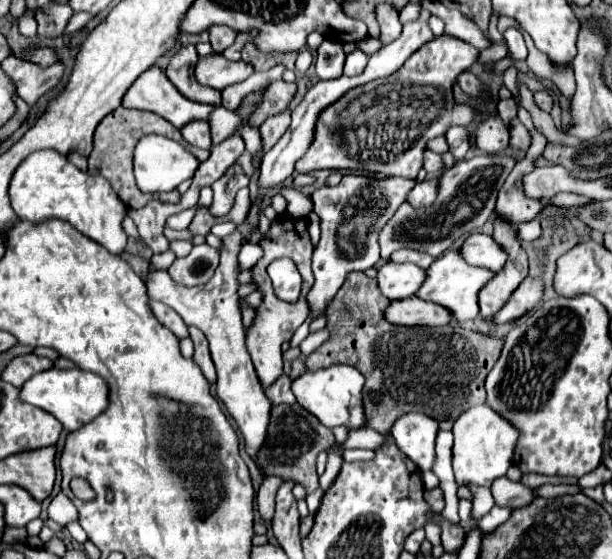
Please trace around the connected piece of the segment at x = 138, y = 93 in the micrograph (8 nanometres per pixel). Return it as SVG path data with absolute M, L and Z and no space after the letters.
M149 67L143 75L139 75L139 79L127 89L125 97L123 97L123 107L127 109L141 109L141 111L151 111L151 113L157 113L161 115L163 119L167 119L171 125L175 125L177 129L183 127L185 123L193 121L193 119L205 119L209 117L209 111L213 109L211 105L203 105L203 103L195 103L187 97L183 97L175 85L167 79L165 71L161 71L159 67Z

